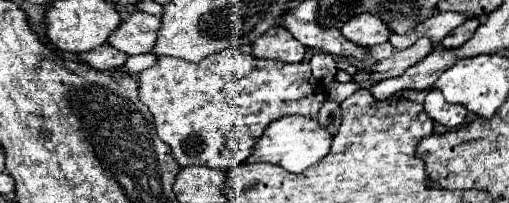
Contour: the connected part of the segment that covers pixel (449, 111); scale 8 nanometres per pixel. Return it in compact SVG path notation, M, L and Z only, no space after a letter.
M429 90L427 98L425 98L425 112L437 122L437 124L443 124L443 126L449 126L449 128L457 128L465 122L465 116L467 116L467 108L465 106L455 106L455 104L449 104L443 94L439 94L439 90Z

